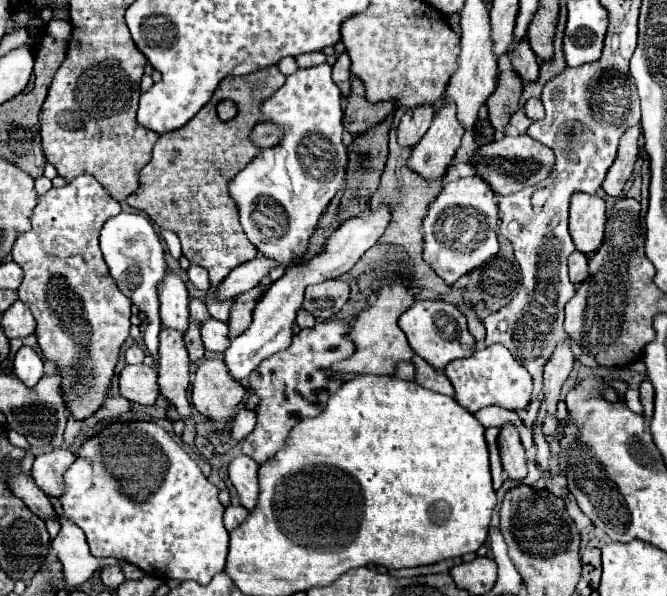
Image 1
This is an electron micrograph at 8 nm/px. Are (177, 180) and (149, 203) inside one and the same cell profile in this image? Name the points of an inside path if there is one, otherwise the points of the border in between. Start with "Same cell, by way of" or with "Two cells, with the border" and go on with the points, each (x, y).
Same cell, by way of (162, 192)

